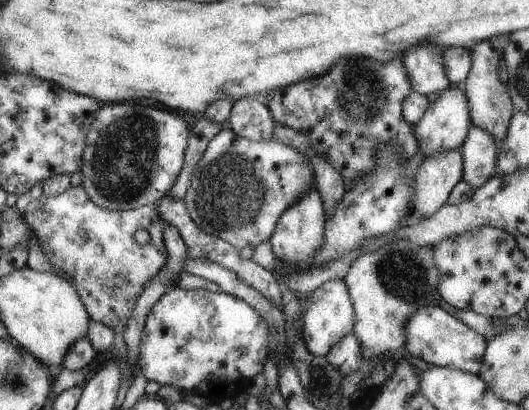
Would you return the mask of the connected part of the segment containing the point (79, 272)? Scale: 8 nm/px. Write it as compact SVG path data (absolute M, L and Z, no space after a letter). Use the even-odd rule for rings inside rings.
M82 185L69 186L58 196L44 196L30 200L24 208L24 222L36 234L36 240L48 263L56 270L62 272L66 278L72 279L72 284L80 297L81 304L87 309L89 318L94 322L108 326L113 333L122 332L126 320L136 304L145 285L155 275L155 272L166 260L166 245L163 239L163 226L150 205L144 205L126 211L107 210L96 206L84 192ZM138 229L145 230L149 241L145 246L140 246L134 240L134 232Z

